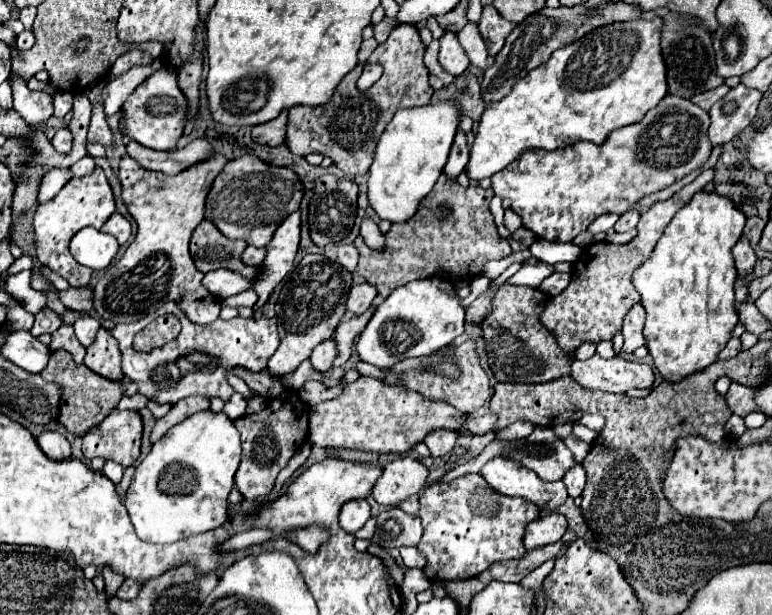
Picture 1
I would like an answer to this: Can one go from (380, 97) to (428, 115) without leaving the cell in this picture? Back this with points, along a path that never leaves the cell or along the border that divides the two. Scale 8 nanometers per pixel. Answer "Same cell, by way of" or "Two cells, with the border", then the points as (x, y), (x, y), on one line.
Two cells, with the border (367, 175), (373, 163), (377, 142), (386, 130), (388, 123), (392, 121), (394, 115), (398, 112), (398, 109), (431, 104)

